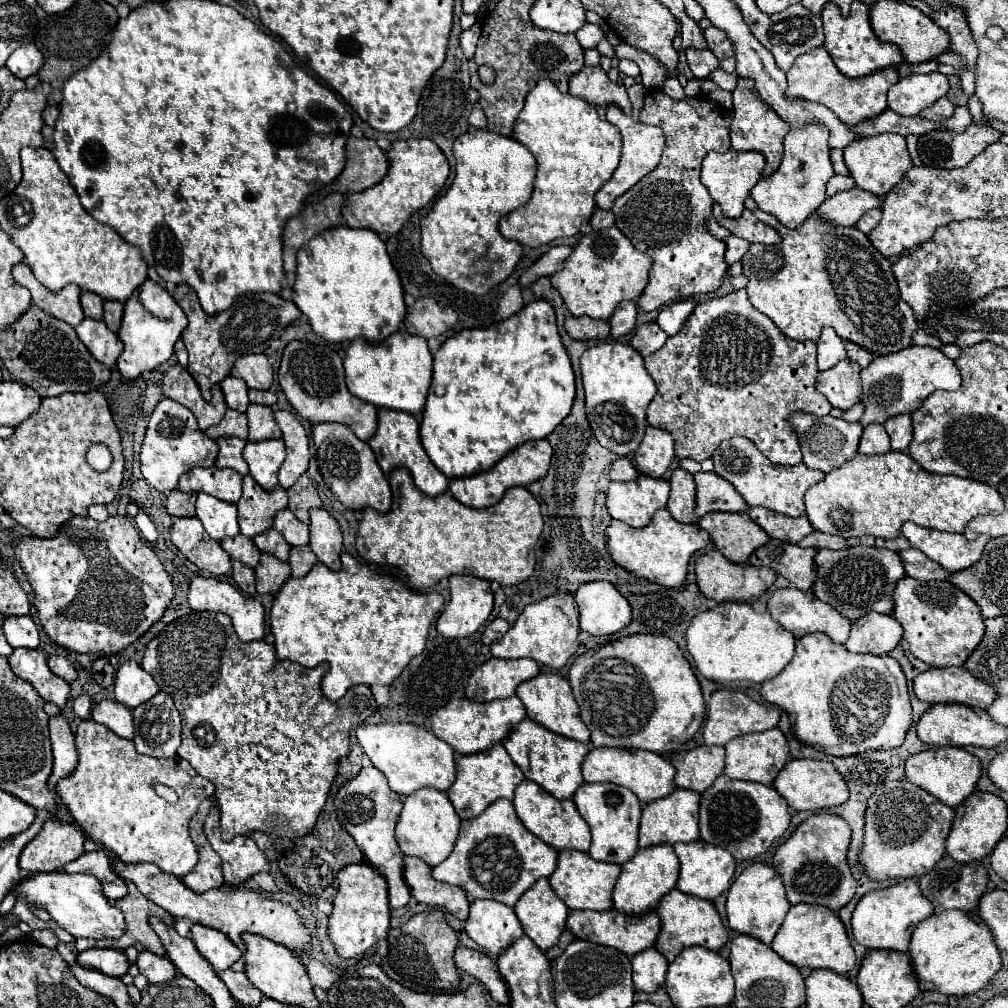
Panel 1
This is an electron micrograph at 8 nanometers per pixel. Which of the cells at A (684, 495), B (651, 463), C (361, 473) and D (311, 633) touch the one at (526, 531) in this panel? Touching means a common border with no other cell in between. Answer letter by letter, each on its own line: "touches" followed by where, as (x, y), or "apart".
A: apart
B: apart
C: touches (391, 502)
D: touches (397, 575)

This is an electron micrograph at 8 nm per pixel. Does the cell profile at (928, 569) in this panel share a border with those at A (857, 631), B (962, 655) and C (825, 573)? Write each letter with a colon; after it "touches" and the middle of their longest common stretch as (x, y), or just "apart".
A: apart
B: touches (924, 580)
C: touches (901, 563)

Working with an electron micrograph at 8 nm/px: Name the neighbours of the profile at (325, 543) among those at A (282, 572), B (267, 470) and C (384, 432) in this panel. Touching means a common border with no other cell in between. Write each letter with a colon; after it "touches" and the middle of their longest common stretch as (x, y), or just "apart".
A: apart
B: apart
C: apart

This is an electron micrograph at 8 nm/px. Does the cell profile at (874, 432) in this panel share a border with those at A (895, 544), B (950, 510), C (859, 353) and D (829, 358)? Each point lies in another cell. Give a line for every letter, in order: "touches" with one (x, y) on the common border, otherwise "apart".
A: apart
B: touches (873, 454)
C: apart
D: apart

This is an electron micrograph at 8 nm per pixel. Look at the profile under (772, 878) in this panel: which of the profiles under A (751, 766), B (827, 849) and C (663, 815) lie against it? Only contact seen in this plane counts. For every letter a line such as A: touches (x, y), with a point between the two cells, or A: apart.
A: apart
B: touches (782, 884)
C: apart

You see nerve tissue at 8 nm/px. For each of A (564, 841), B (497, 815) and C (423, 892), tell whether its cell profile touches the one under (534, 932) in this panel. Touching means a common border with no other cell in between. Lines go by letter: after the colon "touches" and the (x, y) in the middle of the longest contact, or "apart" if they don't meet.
A: apart
B: touches (529, 887)
C: apart

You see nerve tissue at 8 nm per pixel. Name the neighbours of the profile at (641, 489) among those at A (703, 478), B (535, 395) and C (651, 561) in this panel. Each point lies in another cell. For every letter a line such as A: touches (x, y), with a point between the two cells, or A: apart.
A: apart
B: apart
C: touches (638, 527)

